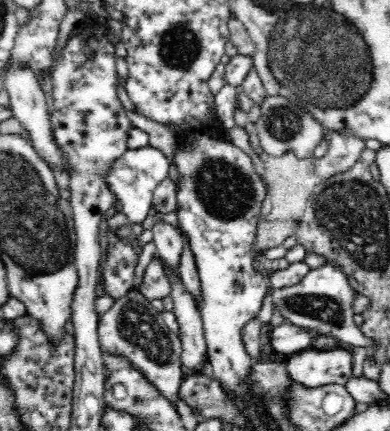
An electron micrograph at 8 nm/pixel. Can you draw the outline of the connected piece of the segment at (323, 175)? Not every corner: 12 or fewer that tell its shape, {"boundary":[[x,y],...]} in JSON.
{"boundary":[[350,130],[329,134],[327,153],[312,162],[323,180],[350,170],[365,140]]}

